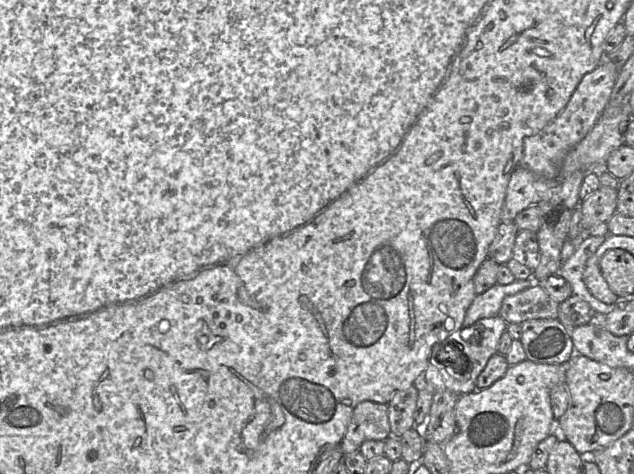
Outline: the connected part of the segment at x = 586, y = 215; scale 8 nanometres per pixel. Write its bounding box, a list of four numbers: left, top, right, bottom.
[579,187,618,229]

